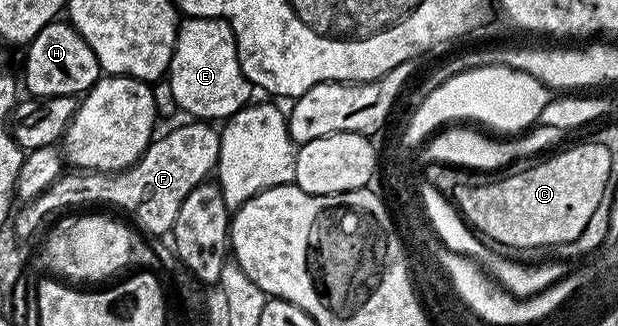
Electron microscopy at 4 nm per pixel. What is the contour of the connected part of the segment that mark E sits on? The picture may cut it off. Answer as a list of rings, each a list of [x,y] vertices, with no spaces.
[[[188,16],[180,23],[177,42],[171,59],[169,83],[173,90],[176,109],[188,112],[188,117],[199,122],[226,122],[244,107],[252,103],[253,85],[241,70],[241,62],[235,45],[235,35],[229,21],[217,16]]]

